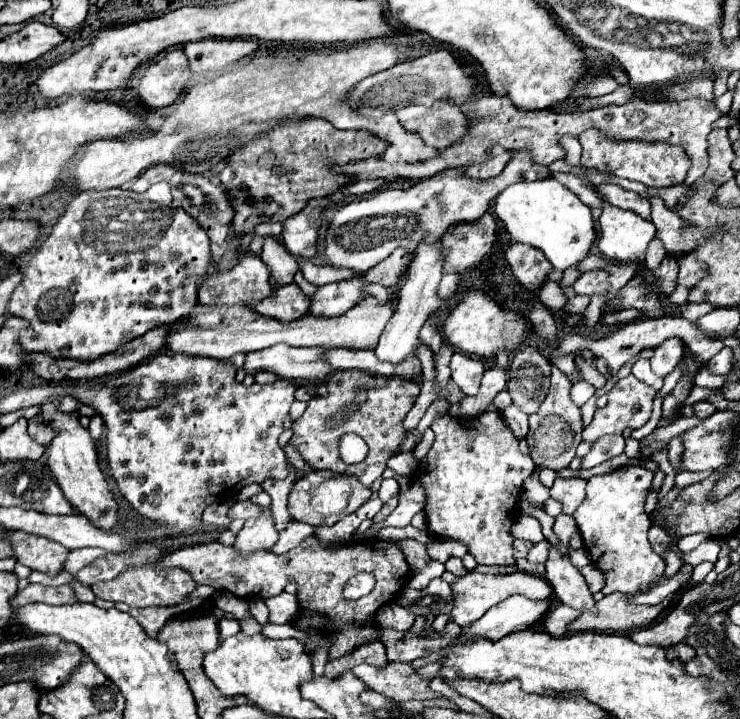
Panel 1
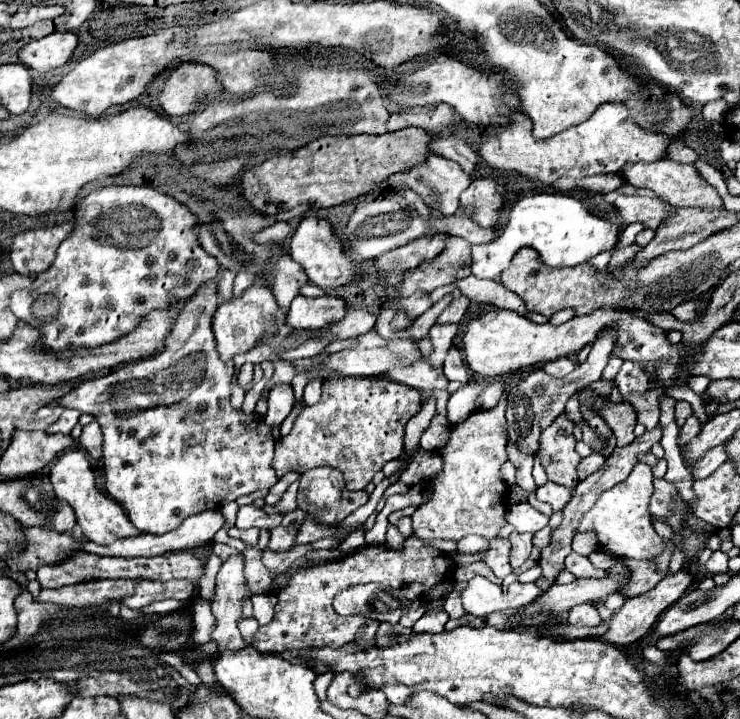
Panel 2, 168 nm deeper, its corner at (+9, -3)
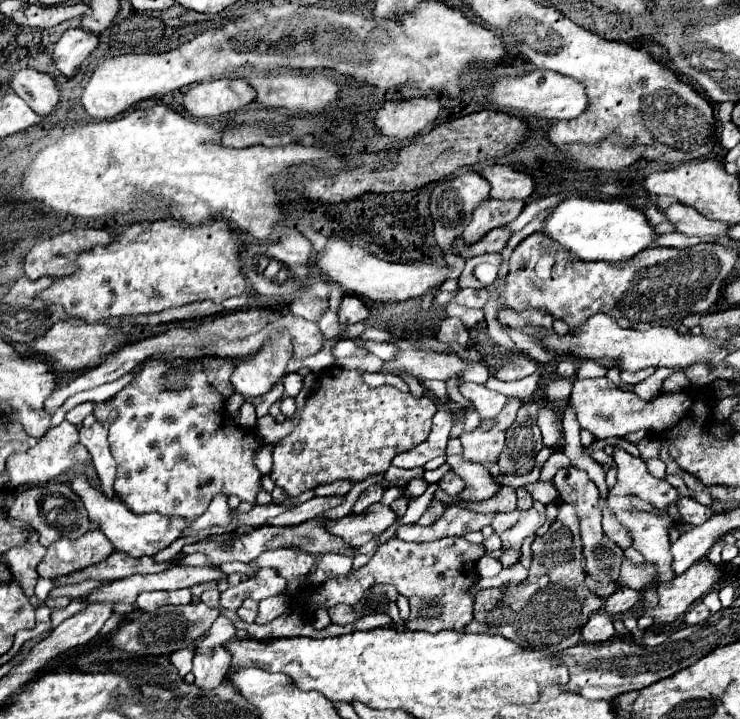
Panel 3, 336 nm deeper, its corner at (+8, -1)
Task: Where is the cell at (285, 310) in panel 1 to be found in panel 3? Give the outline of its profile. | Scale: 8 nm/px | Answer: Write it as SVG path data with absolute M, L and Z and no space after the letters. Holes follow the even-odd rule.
M344 297L338 317L340 317L340 323L352 325L352 323L366 321L370 317L370 309L358 297Z

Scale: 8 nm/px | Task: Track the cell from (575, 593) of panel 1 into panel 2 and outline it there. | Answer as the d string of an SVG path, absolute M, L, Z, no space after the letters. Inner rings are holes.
M579 603L575 607L569 609L567 613L567 621L571 625L587 625L587 627L593 627L593 625L599 625L601 623L601 617L595 609L593 603Z

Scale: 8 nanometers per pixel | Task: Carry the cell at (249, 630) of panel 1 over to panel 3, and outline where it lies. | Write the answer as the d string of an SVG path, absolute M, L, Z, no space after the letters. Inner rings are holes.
M222 615L218 621L206 631L206 639L196 645L194 655L194 677L196 687L210 691L226 681L230 673L230 653L222 647L224 641L236 637L236 627Z

